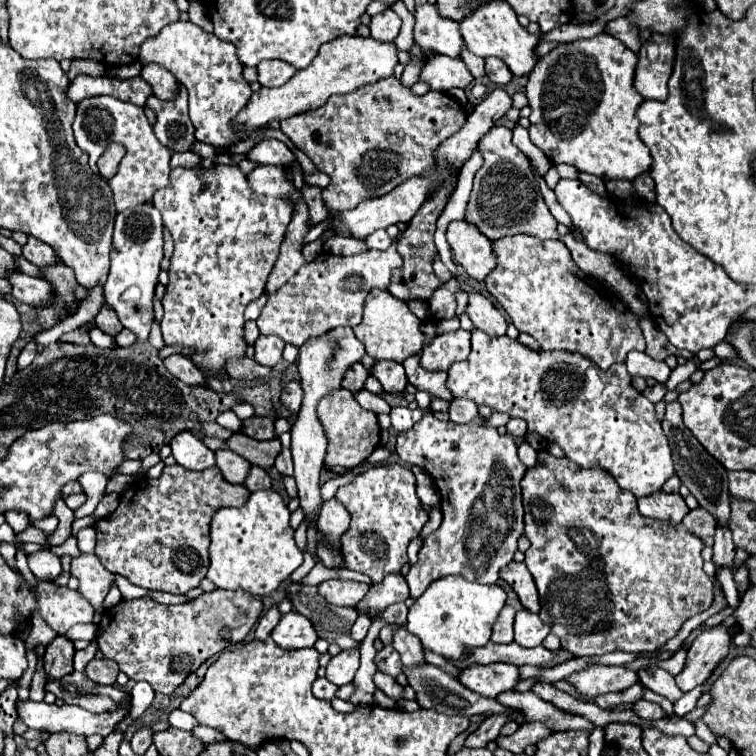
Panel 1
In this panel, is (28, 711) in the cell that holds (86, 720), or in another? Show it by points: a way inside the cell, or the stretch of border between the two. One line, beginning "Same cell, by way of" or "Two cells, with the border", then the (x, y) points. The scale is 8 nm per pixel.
Same cell, by way of (57, 719)

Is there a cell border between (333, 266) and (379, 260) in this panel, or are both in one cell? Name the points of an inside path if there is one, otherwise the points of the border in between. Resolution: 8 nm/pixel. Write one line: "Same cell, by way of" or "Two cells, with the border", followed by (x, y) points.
Same cell, by way of (356, 264)

